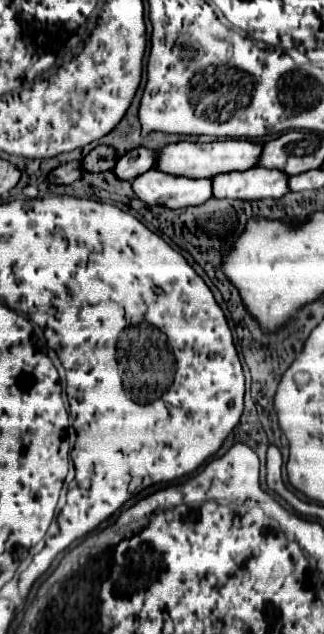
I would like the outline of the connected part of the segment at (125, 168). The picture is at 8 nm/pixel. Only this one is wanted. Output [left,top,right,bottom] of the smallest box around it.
[113,147,157,181]

